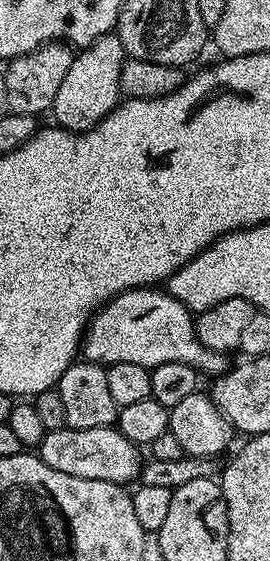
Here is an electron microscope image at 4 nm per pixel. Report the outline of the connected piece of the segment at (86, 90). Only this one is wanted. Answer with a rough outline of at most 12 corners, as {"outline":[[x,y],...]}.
{"outline":[[113,32],[74,53],[52,121],[99,125],[122,101]]}

